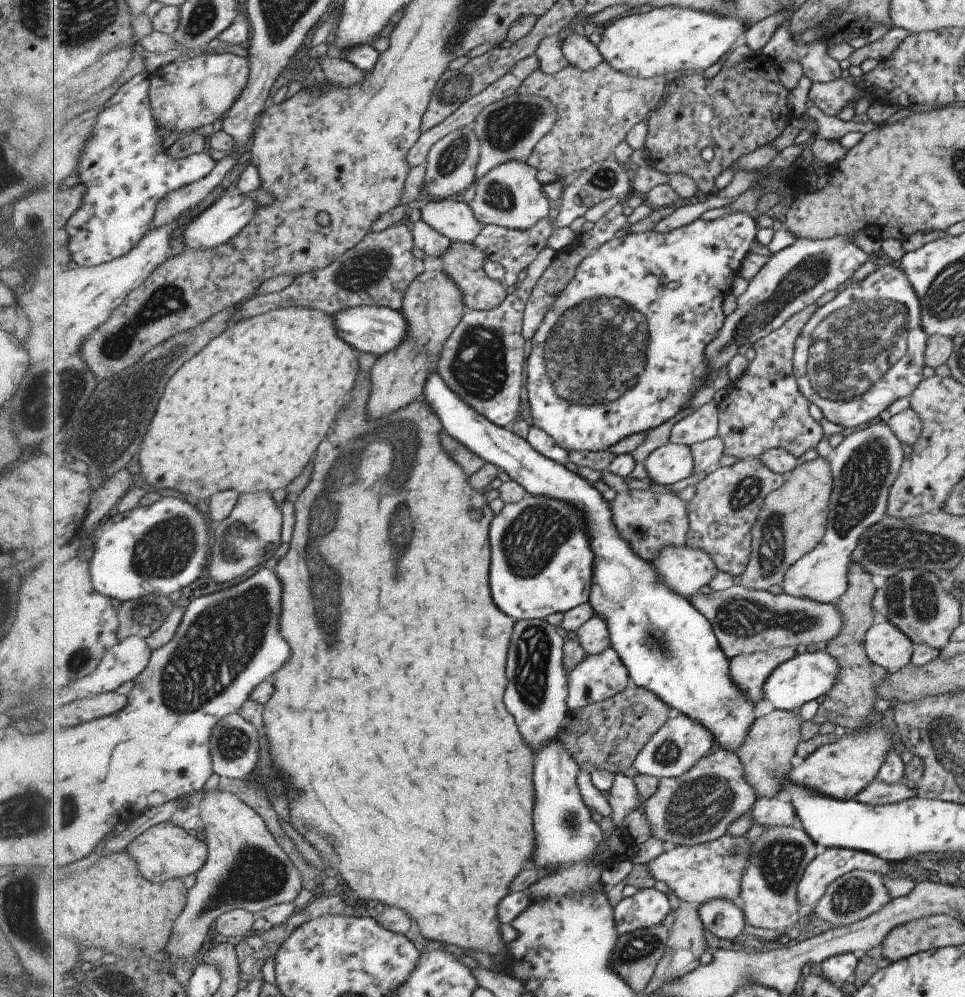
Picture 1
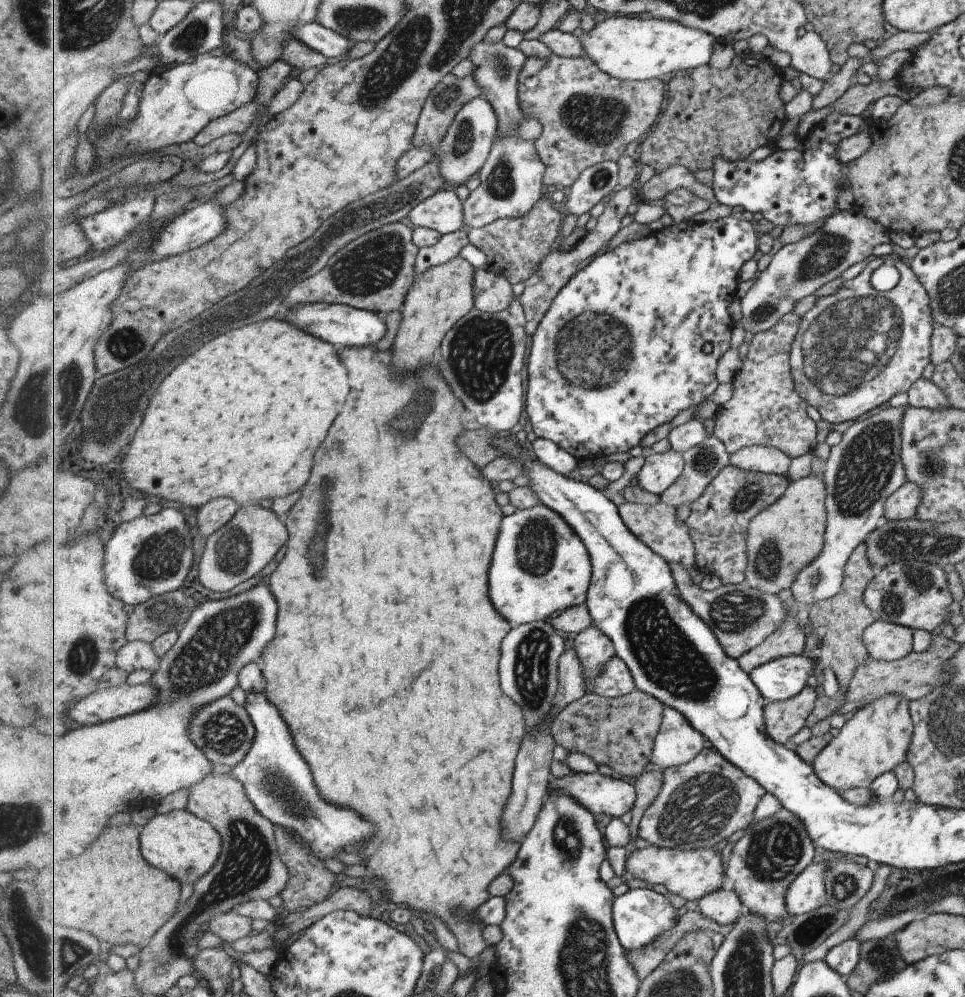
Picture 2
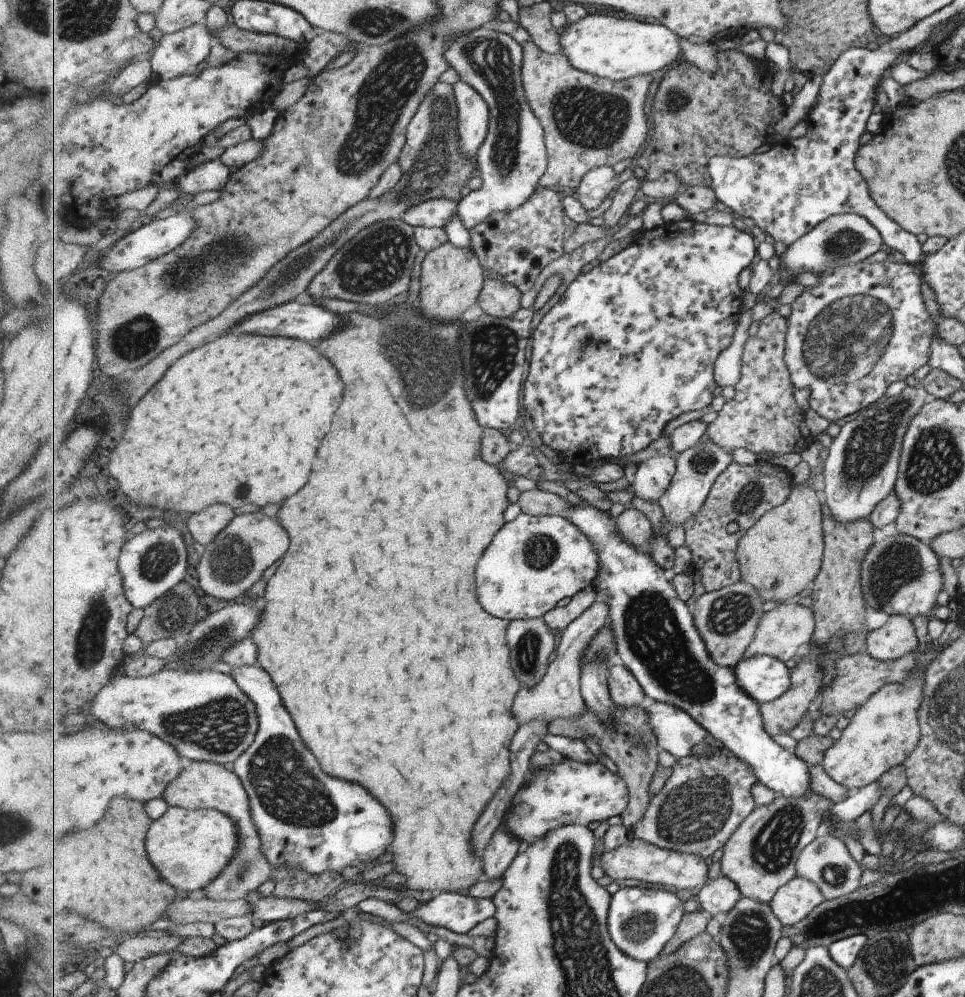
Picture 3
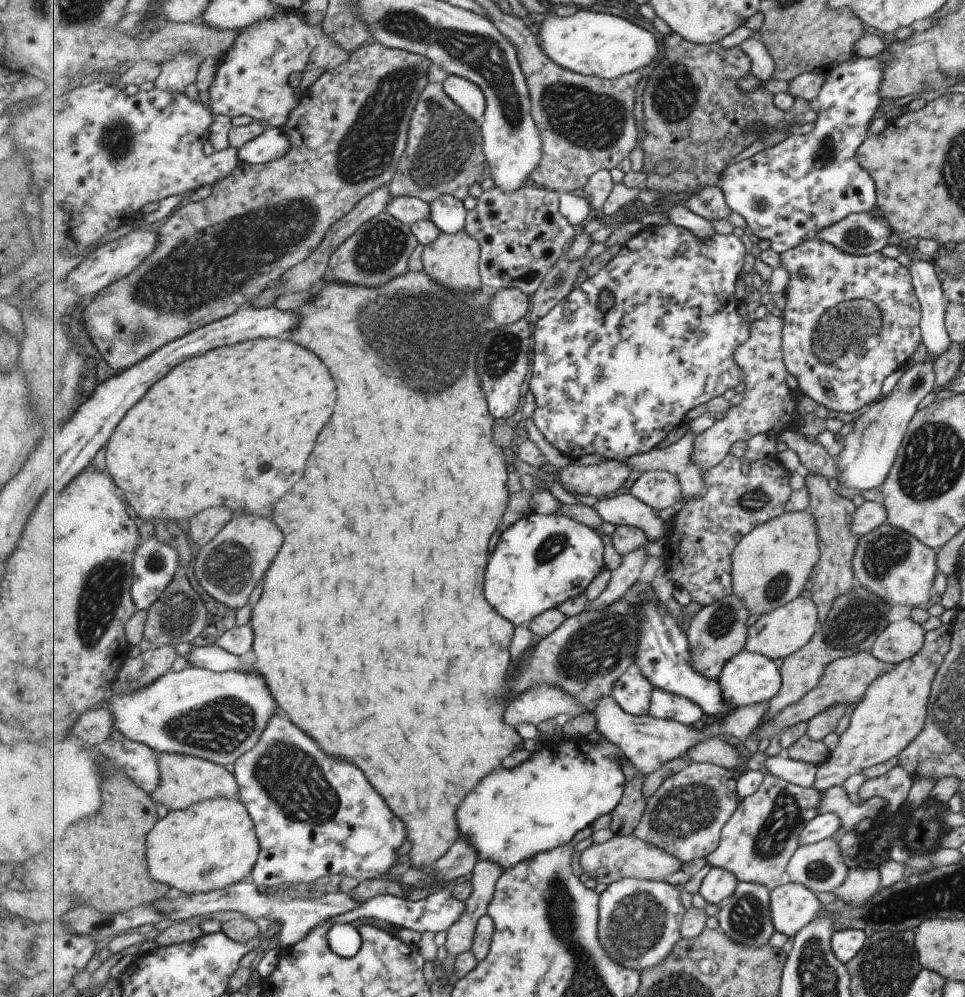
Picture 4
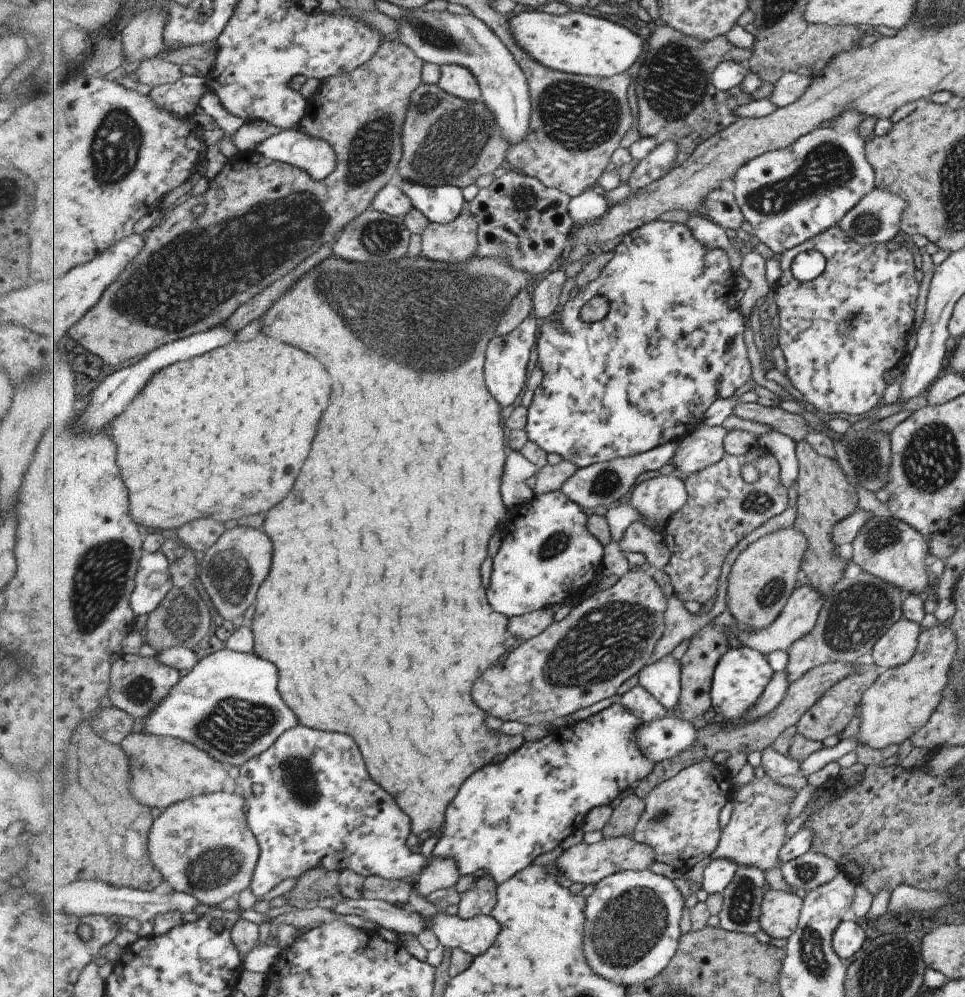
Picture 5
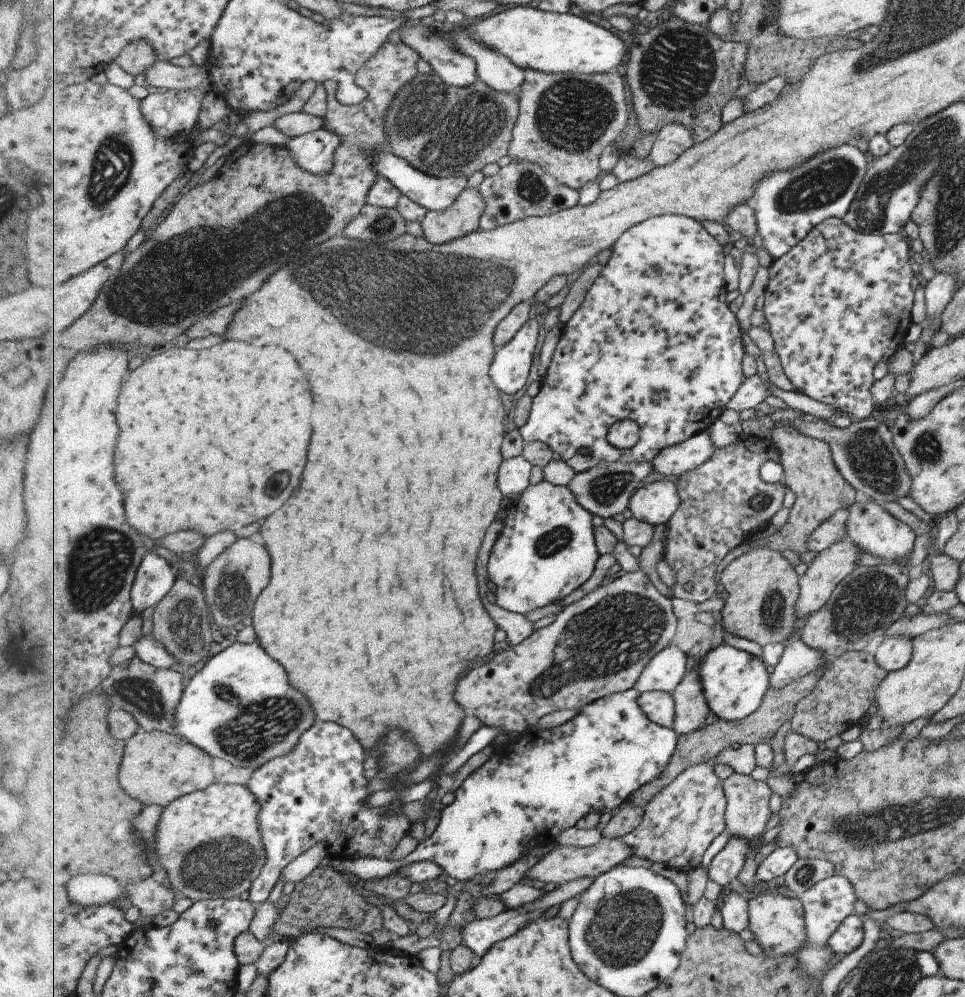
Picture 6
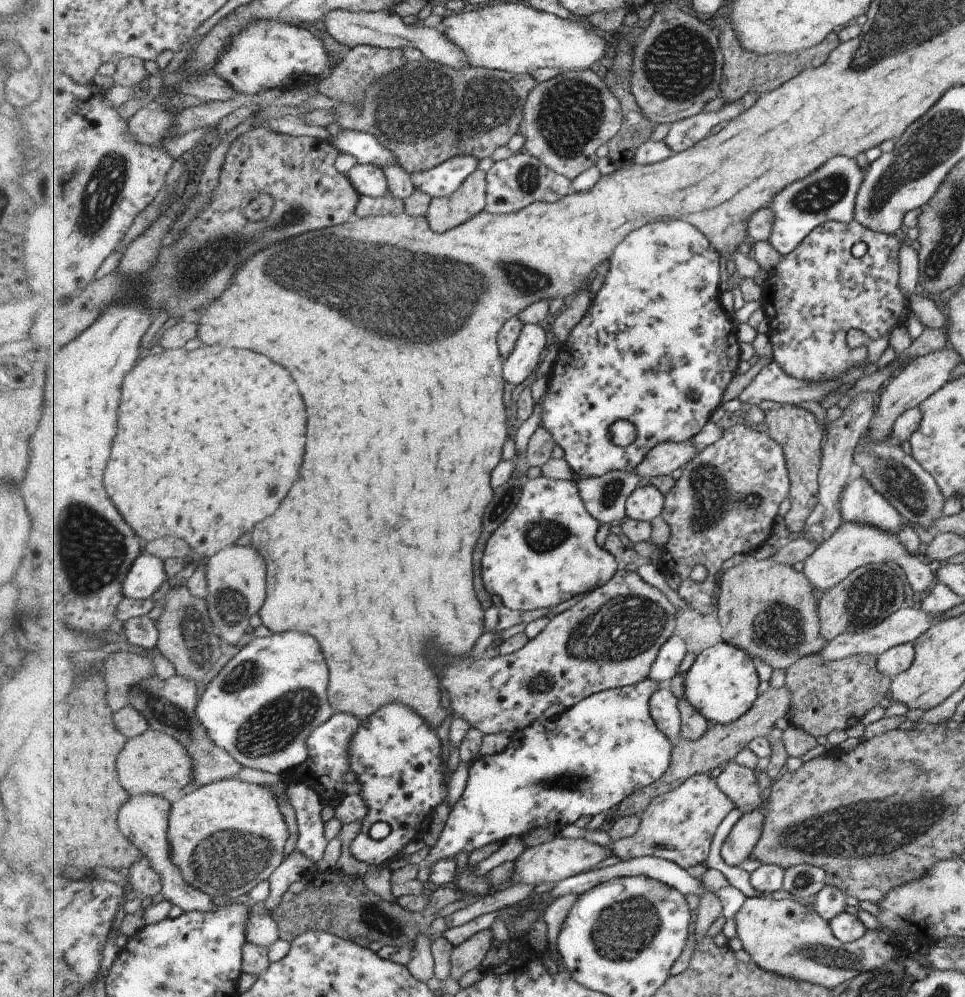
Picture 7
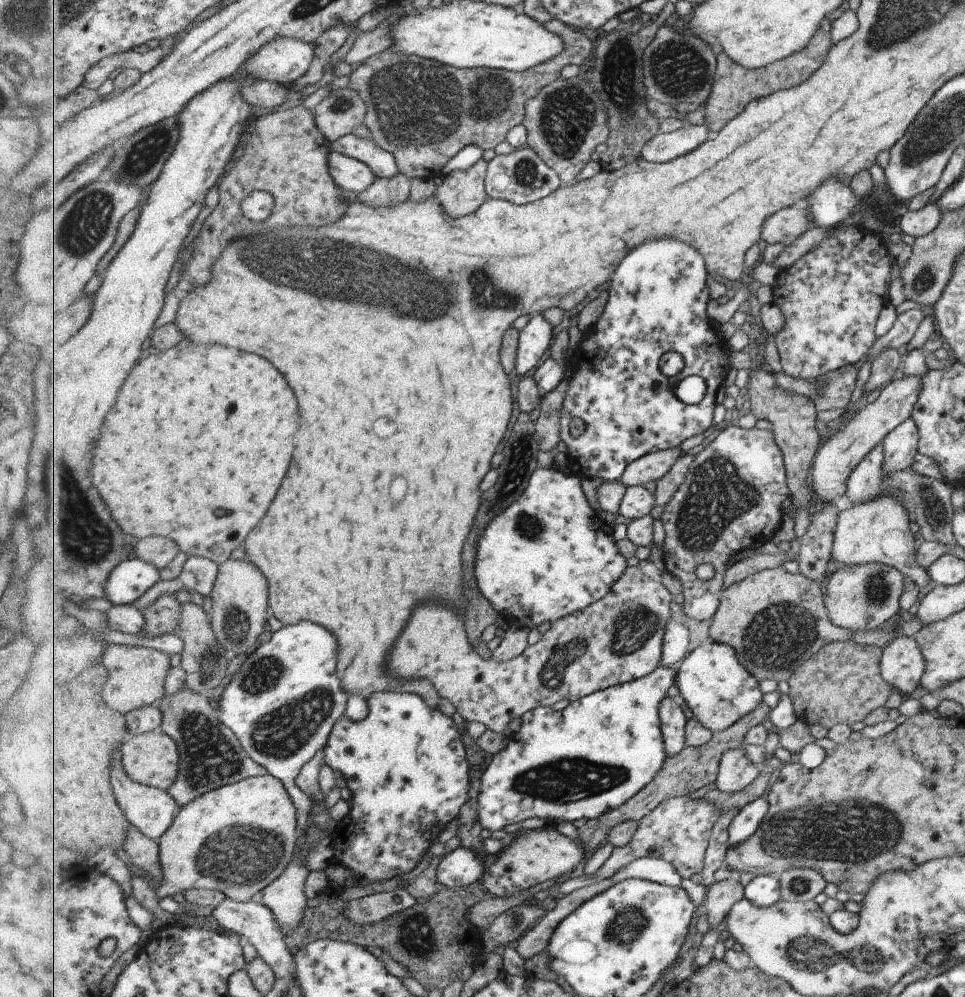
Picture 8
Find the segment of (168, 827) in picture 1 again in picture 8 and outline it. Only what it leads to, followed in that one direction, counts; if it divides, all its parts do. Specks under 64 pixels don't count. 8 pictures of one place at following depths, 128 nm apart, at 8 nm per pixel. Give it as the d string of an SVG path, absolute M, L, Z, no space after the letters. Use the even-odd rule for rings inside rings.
M271 773L246 778L207 793L176 815L171 828L159 842L164 879L157 884L157 900L175 892L185 894L193 888L209 888L237 902L249 902L257 892L269 887L286 871L296 853L297 831L294 800L291 800L283 781Z

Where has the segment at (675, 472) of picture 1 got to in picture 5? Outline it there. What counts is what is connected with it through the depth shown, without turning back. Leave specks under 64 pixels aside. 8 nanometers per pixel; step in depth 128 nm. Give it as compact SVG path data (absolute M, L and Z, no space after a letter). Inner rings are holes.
M669 474L657 476L635 486L628 500L647 520L657 520L663 529L688 502L685 481Z

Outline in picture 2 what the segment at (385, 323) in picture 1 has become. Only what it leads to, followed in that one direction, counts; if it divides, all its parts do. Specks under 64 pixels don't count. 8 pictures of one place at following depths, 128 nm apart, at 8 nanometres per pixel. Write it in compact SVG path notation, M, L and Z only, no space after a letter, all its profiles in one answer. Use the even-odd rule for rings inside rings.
M309 303L287 311L282 310L279 318L299 326L301 330L323 338L326 342L337 348L363 348L363 346L375 346L385 334L385 318L381 319L374 311L357 309L342 303Z

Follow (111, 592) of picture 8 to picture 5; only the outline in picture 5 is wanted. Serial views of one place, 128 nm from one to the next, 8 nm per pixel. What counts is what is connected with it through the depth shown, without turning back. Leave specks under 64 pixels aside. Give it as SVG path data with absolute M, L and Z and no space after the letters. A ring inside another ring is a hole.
M161 551L145 553L139 562L135 591L132 595L135 615L149 615L154 612L173 588L167 556Z

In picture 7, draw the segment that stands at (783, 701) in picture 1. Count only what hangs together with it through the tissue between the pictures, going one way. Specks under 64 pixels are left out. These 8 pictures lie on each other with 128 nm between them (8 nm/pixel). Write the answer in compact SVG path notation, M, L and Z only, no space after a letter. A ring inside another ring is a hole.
M721 642L699 653L684 676L685 698L705 718L717 725L728 725L751 710L759 698L759 674L756 661L738 646Z

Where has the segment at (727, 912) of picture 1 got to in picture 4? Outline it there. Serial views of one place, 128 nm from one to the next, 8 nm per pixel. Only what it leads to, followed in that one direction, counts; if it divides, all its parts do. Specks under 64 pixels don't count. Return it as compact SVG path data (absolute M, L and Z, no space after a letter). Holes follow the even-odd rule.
M713 867L702 880L699 894L704 900L717 907L722 907L725 898L731 898L737 890L738 878L723 868Z

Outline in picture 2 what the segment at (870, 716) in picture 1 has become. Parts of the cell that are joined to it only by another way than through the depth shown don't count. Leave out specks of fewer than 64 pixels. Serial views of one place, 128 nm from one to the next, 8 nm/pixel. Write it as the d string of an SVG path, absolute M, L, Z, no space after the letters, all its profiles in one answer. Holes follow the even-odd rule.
M861 543L851 552L846 567L843 568L843 582L839 592L829 600L811 604L806 648L802 655L811 658L818 667L816 678L813 678L816 686L815 704L805 724L809 728L826 717L829 718L845 704L845 692L848 692L848 684L855 674L855 668L865 666L871 660L866 646L863 645L862 636L876 618L863 601L863 592L874 574L866 556L865 544Z

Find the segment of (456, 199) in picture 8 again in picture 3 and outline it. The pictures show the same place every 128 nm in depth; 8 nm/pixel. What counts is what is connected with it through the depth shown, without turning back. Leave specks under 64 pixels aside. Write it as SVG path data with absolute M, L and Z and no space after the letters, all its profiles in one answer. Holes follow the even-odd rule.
M447 242L429 251L422 264L419 301L416 305L429 322L459 322L461 316L478 303L485 287L486 274L477 253L471 248L457 248Z

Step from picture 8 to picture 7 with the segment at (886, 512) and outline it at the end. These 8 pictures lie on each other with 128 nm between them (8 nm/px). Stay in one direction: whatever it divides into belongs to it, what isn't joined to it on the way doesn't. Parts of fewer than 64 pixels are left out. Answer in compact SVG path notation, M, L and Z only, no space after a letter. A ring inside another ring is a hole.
M842 520L829 538L806 558L803 571L809 578L814 592L819 596L826 591L826 588L831 588L845 579L857 567L867 563L891 562L891 560L904 572L913 592L920 594L931 586L934 577L933 565L926 560L920 561L916 555L909 554L895 533L884 531L875 525L853 521Z

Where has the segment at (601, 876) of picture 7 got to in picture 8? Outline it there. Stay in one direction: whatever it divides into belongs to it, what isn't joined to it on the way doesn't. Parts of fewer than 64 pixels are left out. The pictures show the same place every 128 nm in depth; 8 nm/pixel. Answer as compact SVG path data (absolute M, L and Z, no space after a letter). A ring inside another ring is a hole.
M651 857L632 862L611 879L617 883L627 879L645 879L676 887L679 887L679 884L683 882L681 874L672 864L666 860Z

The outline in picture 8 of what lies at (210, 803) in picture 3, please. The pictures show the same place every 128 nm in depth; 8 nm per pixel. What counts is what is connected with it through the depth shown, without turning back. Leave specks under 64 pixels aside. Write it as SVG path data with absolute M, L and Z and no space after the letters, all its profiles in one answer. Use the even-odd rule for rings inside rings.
M163 730L129 737L121 748L121 764L128 775L142 785L166 791L177 779L182 763L176 740Z

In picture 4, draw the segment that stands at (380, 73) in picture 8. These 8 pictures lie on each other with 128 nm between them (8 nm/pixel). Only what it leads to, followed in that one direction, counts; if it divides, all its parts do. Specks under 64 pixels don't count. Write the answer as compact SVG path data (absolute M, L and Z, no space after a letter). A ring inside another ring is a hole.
M443 83L429 84L423 92L411 120L406 155L389 185L391 195L418 197L435 202L441 196L453 196L463 201L471 186L485 172L485 152L480 122L469 118L446 94Z

